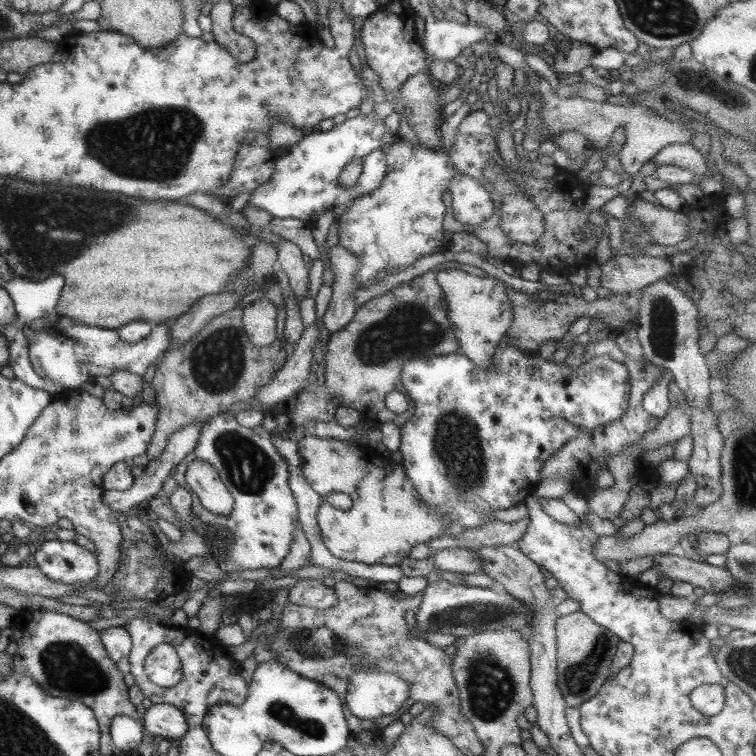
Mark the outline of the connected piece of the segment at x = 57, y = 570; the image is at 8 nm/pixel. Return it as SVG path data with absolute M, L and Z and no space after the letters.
M72 540L44 541L34 556L36 568L53 582L83 583L94 580L98 573L96 556Z

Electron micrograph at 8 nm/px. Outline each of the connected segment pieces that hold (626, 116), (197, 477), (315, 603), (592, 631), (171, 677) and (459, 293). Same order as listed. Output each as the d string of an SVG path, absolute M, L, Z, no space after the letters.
M538 74L538 88L542 97L542 107L539 119L548 130L552 132L577 131L584 135L594 150L603 149L610 141L611 134L616 128L622 126L627 142L621 146L618 160L622 169L630 176L637 173L641 165L655 156L661 148L669 144L689 144L695 127L689 127L675 122L667 121L663 116L656 115L652 106L646 105L615 105L585 100L581 97L558 97L543 74Z
M199 459L192 460L186 466L184 478L189 491L197 495L205 510L224 517L233 512L233 498L210 464Z
M298 579L287 593L287 603L316 609L327 608L335 601L332 587L326 587L317 579Z
M581 611L559 615L555 622L556 685L567 707L589 700L606 681L619 638L594 624Z
M169 643L151 648L144 658L143 668L151 684L167 689L177 684L182 675L179 657Z
M445 270L437 274L439 289L447 303L447 318L452 324L458 350L475 368L492 368L496 345L504 335L512 318L505 285L495 276L470 274L467 270Z

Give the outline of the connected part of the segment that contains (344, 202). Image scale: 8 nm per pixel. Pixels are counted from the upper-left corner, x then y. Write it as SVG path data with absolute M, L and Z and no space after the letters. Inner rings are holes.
M373 111L365 115L359 114L357 117L345 119L342 123L333 125L332 129L327 131L318 129L308 131L297 145L289 147L283 155L277 157L274 162L274 171L271 173L269 180L252 190L250 198L245 205L261 208L273 218L297 218L297 220L302 220L309 228L314 226L317 218L326 210L333 210L335 218L337 218L337 216L341 216L345 212L348 204L354 198L373 192L383 182L383 177L386 173L386 163L377 158L377 156L384 145L392 144L395 140L395 134L392 134L383 125L383 119L375 117ZM354 158L362 160L362 171L352 186L341 188L336 183L336 178L345 163Z

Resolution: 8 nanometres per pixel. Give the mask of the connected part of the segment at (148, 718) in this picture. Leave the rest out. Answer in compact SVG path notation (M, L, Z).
M165 703L152 704L146 708L142 724L152 737L162 736L167 740L180 739L187 731L183 713L178 708Z

